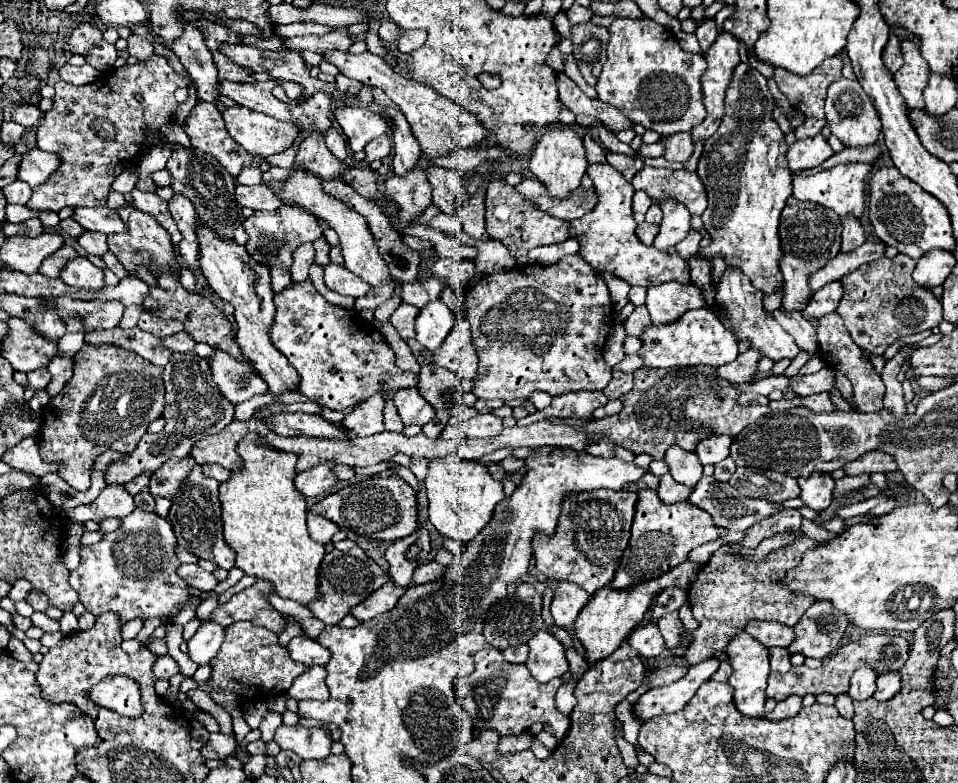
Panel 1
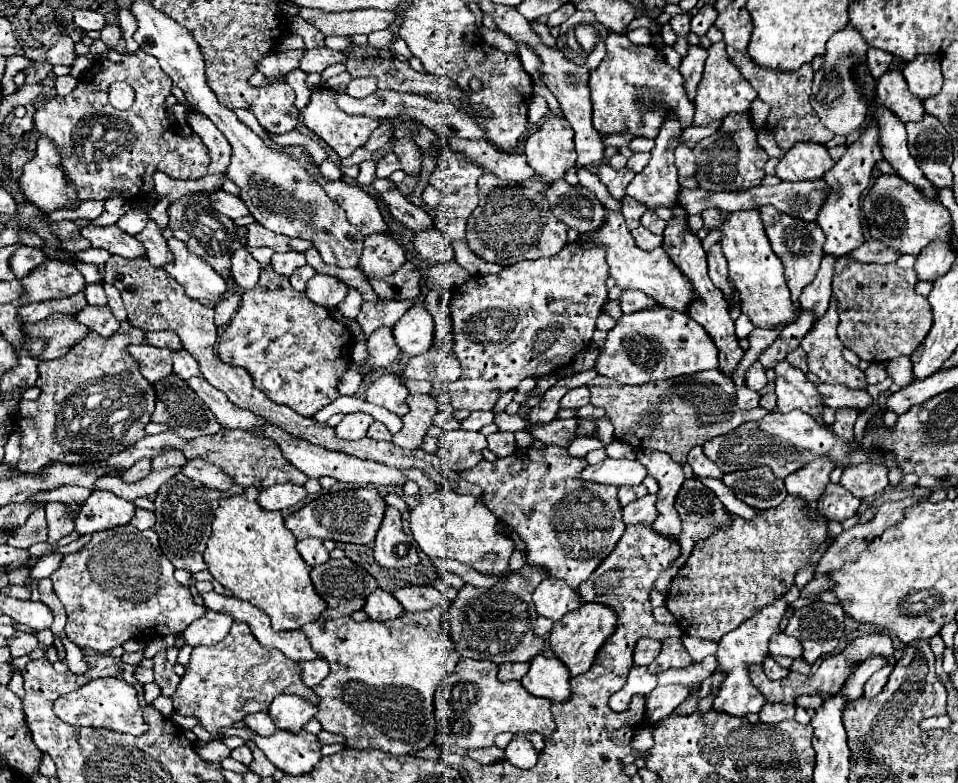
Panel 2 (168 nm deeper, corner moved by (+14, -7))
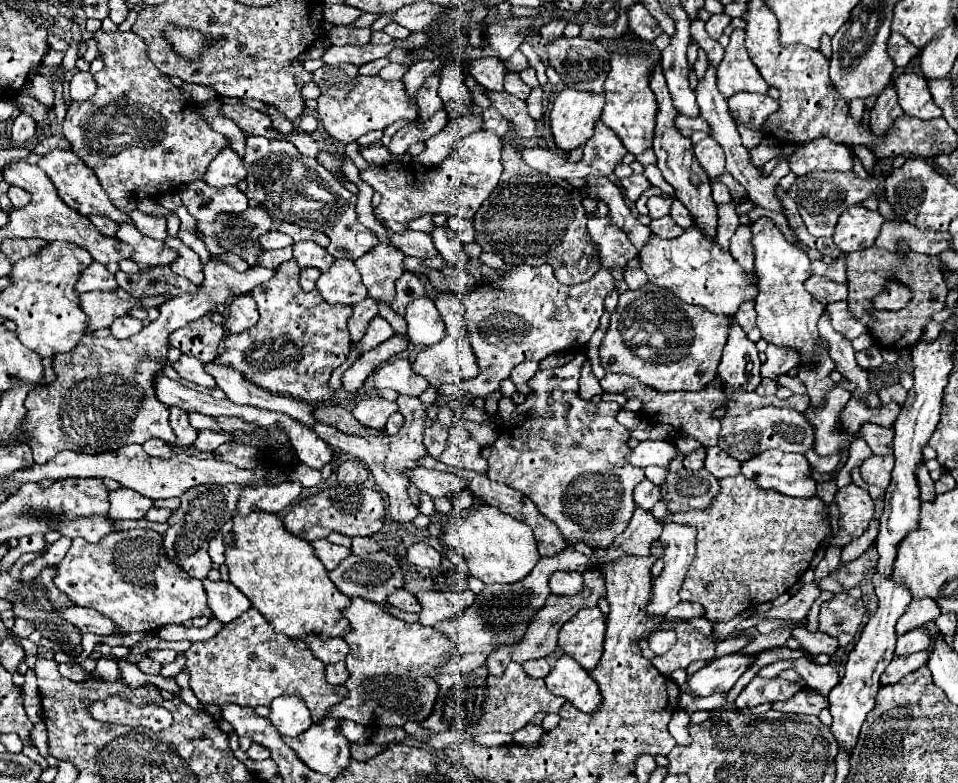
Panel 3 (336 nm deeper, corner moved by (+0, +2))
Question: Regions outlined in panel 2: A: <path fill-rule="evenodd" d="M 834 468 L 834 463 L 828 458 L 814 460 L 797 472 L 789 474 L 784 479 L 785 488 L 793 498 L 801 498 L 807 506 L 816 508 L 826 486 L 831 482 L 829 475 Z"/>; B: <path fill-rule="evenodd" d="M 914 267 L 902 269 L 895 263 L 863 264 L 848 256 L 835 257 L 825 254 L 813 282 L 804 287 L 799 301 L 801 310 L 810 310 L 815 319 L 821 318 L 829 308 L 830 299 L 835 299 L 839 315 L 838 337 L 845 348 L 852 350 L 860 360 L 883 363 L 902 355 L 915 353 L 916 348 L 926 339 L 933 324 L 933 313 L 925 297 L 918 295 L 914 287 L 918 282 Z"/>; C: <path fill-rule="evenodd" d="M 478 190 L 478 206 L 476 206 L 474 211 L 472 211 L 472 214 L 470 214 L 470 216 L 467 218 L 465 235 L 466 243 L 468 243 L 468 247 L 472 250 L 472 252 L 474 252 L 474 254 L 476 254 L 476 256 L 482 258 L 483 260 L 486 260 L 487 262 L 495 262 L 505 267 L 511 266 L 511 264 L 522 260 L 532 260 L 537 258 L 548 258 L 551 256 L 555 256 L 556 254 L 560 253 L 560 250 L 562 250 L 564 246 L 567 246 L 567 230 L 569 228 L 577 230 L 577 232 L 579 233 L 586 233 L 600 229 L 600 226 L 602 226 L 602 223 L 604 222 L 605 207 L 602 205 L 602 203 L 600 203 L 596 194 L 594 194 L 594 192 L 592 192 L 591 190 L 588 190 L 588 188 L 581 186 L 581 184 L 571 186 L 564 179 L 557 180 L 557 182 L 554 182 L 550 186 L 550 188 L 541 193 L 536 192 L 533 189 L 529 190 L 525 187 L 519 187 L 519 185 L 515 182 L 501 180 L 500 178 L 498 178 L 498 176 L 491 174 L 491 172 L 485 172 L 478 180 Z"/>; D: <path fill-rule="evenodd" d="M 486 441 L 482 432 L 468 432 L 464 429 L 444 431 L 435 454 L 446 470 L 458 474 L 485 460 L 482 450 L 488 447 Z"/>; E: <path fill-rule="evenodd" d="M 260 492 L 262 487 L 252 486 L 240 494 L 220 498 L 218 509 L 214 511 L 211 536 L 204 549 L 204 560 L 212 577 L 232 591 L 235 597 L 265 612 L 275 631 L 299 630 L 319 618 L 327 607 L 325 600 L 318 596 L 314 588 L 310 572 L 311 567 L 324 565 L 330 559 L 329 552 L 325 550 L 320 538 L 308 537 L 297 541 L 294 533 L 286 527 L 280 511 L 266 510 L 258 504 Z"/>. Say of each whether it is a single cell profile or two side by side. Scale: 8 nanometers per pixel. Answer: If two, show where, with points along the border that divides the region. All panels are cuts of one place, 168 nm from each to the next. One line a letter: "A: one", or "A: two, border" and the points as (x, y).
A: one
B: two, border (837, 257), (831, 279), (831, 298)
C: two, border (543, 193), (550, 204), (551, 212), (568, 228)
D: one
E: two, border (297, 541), (297, 552), (311, 566)

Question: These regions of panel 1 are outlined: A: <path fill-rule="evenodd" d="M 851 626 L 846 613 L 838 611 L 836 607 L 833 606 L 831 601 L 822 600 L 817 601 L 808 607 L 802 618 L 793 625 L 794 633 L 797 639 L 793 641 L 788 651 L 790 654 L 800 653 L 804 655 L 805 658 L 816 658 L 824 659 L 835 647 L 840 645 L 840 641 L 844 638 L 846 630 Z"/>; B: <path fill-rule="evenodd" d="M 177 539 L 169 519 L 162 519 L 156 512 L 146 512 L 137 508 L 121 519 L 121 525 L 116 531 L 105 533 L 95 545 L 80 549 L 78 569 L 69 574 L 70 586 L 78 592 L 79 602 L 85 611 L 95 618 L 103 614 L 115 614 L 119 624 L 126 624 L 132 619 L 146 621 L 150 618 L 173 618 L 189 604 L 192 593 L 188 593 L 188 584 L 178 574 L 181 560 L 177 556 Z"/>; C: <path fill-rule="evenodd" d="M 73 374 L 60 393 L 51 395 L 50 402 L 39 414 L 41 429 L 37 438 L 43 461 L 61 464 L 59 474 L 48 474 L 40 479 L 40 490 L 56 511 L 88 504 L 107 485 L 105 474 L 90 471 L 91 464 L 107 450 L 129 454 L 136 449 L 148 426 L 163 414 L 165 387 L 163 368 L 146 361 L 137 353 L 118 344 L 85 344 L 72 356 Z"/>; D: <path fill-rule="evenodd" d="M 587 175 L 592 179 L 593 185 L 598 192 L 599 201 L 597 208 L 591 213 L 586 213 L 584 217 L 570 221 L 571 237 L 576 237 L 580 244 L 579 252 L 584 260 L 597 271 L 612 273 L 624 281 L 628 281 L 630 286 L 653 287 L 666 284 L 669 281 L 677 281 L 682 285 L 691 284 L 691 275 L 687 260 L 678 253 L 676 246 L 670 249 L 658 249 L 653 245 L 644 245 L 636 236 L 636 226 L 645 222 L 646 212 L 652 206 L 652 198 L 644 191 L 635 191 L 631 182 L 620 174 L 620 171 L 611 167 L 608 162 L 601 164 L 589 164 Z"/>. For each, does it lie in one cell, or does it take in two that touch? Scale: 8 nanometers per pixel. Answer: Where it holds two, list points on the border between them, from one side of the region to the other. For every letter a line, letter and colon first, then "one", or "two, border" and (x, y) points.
A: one
B: one
C: two, border (90, 471), (90, 485), (84, 491), (74, 489), (58, 475)
D: two, border (635, 191), (632, 195), (631, 209), (633, 219), (637, 223)

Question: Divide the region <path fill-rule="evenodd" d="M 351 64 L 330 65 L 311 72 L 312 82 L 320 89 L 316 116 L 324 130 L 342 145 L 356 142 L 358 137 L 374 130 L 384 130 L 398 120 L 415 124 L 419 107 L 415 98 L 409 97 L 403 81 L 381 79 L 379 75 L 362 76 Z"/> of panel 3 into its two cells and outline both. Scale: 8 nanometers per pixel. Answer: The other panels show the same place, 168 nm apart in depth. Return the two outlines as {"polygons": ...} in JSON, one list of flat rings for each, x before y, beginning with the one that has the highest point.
{"polygons":[[[325,64,311,72,312,82,320,89,321,96,329,96,338,101,347,99,358,80,358,68,351,64]],[[359,75,347,99,338,101,329,96,321,96,317,102,318,108,315,114,320,124,342,145,356,142,358,137,370,131,384,130,398,120,415,124,419,116,416,100,406,93,403,81,389,81,381,79,379,75]]]}

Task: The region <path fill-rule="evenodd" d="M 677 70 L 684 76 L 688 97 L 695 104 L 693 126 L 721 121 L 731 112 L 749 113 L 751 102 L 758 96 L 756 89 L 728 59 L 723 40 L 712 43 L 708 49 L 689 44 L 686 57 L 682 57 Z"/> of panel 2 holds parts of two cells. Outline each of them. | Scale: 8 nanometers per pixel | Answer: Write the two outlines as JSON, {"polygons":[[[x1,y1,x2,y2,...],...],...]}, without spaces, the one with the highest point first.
{"polygons":[[[723,40,712,43,707,49,707,59,703,70,702,80,696,88,694,97,695,115,693,126,707,125,711,122,721,121,731,112,749,113,751,102,757,98,758,93,746,80,731,60,728,59]],[[688,45,686,57,682,57,677,70,684,76,686,90,690,100,694,100,696,88,702,80,703,70,707,59,707,49,702,46]]]}

